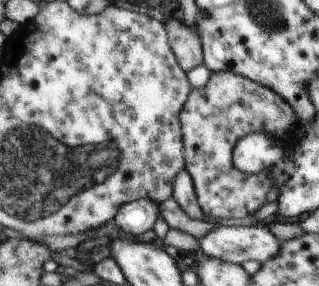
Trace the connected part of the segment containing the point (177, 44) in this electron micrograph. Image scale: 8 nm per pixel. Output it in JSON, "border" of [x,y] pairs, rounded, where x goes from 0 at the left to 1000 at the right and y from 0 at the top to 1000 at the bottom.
{"border":[[[539,59],[517,66],[514,77],[530,157],[561,217],[561,234],[580,255],[592,255],[633,217],[618,91],[608,84],[605,94],[592,94],[574,73]]]}

